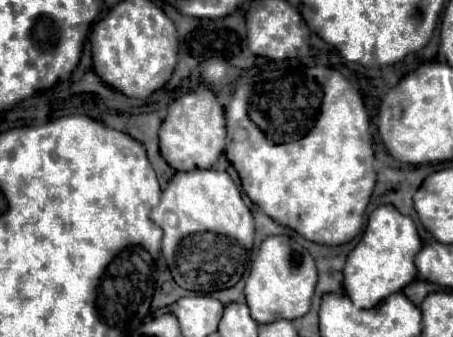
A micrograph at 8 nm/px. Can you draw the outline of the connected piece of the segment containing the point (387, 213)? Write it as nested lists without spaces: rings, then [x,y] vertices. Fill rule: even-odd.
[[[393,205],[377,207],[369,215],[367,229],[365,229],[361,241],[357,243],[357,247],[347,255],[347,263],[343,267],[343,289],[345,289],[347,297],[353,301],[353,305],[359,309],[371,309],[377,303],[381,303],[383,299],[387,299],[391,293],[397,293],[405,285],[409,285],[417,277],[417,269],[415,269],[413,259],[419,249],[421,249],[421,239],[419,239],[419,233],[417,233],[413,219],[407,215],[401,215]]]

